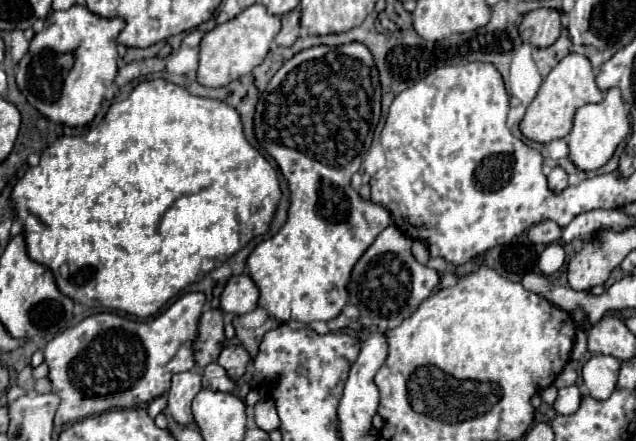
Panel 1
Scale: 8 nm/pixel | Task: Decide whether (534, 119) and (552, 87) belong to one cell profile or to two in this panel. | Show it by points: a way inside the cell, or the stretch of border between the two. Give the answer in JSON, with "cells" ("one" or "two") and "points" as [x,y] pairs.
{"cells":"one","points":[[537,116]]}

